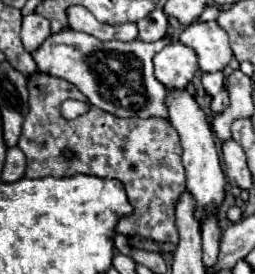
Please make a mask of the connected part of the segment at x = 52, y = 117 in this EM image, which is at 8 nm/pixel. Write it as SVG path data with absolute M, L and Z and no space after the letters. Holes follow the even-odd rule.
M36 72L28 76L28 92L30 92L30 112L22 126L22 136L18 140L18 148L26 154L26 178L44 178L44 176L74 176L74 174L94 174L100 178L118 178L128 194L128 200L134 208L130 216L124 216L124 220L118 222L116 232L124 234L128 238L142 236L152 238L156 242L178 242L178 232L174 228L174 206L178 196L184 192L184 166L180 162L180 140L176 138L176 130L168 124L164 118L116 118L96 106L90 104L90 110L74 120L66 120L60 114L60 104L66 98L82 100L86 102L84 94L76 90L68 80ZM70 148L76 152L72 160L66 160L62 156L62 150Z

